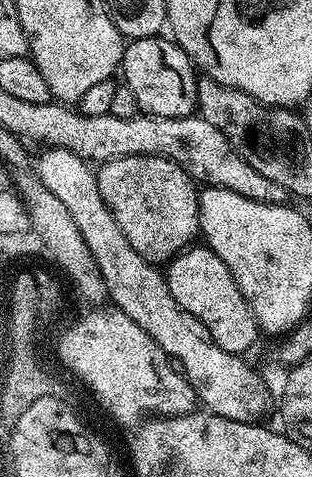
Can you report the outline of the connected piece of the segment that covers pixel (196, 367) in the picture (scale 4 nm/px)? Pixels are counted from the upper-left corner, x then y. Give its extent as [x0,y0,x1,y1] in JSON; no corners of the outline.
[34,146,268,423]

